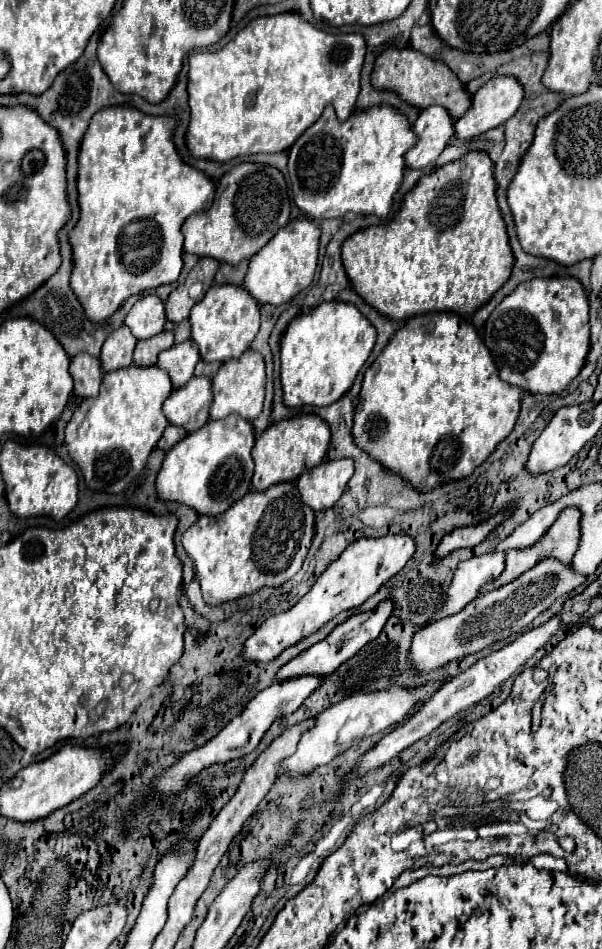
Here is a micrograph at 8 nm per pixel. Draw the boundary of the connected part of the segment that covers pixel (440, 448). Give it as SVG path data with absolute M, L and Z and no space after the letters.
M452 312L420 314L406 320L364 372L352 434L356 446L384 468L410 480L418 490L432 490L434 486L468 478L494 452L514 428L520 414L520 398L522 390L508 386L496 374L496 364L470 322Z

